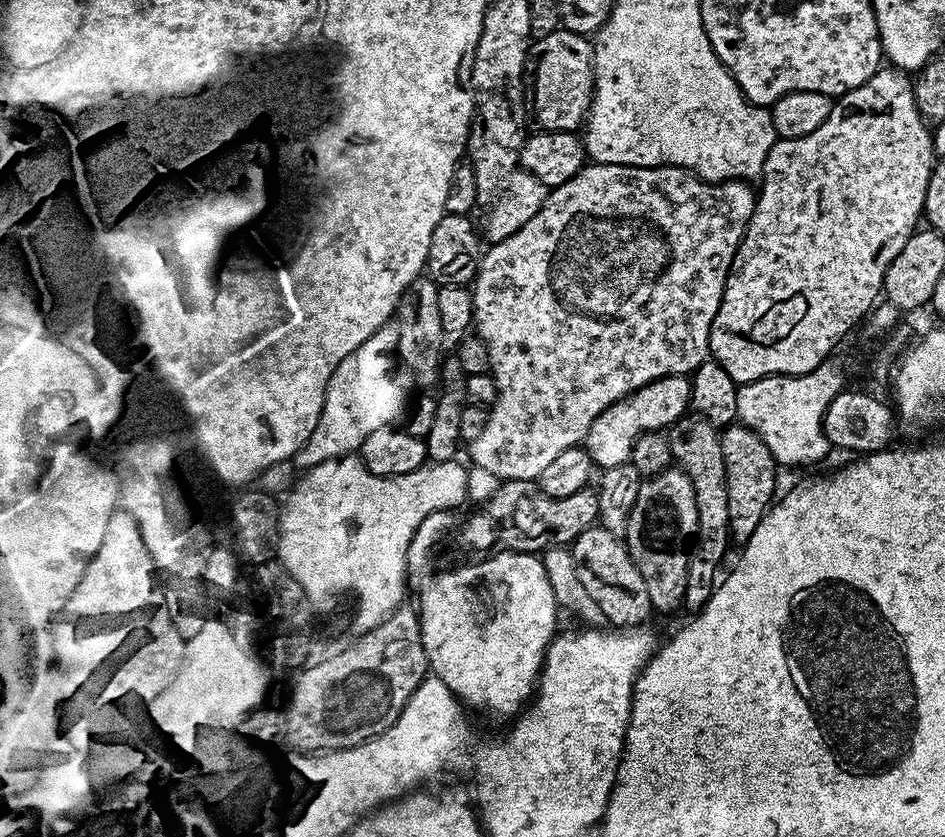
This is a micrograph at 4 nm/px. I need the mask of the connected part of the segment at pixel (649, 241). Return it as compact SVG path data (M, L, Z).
M585 163L562 186L549 191L542 210L510 238L491 245L480 257L480 269L471 285L474 298L474 332L486 344L492 363L491 373L496 380L496 400L490 405L486 430L467 445L468 456L475 467L494 474L497 481L539 481L542 470L562 450L577 447L587 437L590 426L602 410L623 400L642 386L664 376L688 376L704 360L709 359L710 326L726 286L728 271L734 254L744 237L752 212L756 209L756 196L743 180L705 182L684 168L639 168L625 164Z

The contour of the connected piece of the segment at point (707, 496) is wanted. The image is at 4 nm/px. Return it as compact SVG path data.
M698 414L681 416L679 420L676 420L668 427L666 435L670 442L675 467L681 468L686 474L686 478L690 478L690 486L694 486L694 506L698 506L698 526L696 527L694 543L688 552L686 590L684 591L683 603L685 609L689 608L689 613L695 614L712 597L714 585L721 575L720 563L723 562L728 548L730 549L730 505L726 502L726 458L722 454L720 432L713 424L706 422Z

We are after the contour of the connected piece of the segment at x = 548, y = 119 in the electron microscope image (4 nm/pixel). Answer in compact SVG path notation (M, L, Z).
M563 30L554 34L546 34L546 38L541 40L533 40L526 58L526 66L524 67L524 107L527 115L530 117L531 123L537 129L546 132L576 132L588 119L588 107L592 104L592 40L586 36L579 36L573 32L565 32Z

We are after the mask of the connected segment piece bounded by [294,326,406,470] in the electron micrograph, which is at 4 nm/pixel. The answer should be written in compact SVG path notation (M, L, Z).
M382 327L355 354L339 364L332 381L328 383L326 402L318 418L318 426L312 437L296 451L294 464L300 470L313 468L327 460L336 460L339 456L359 453L362 442L366 442L374 430L392 424L395 416L405 411L404 384L396 373L397 361L392 361L384 353L395 353L399 342L399 327Z

